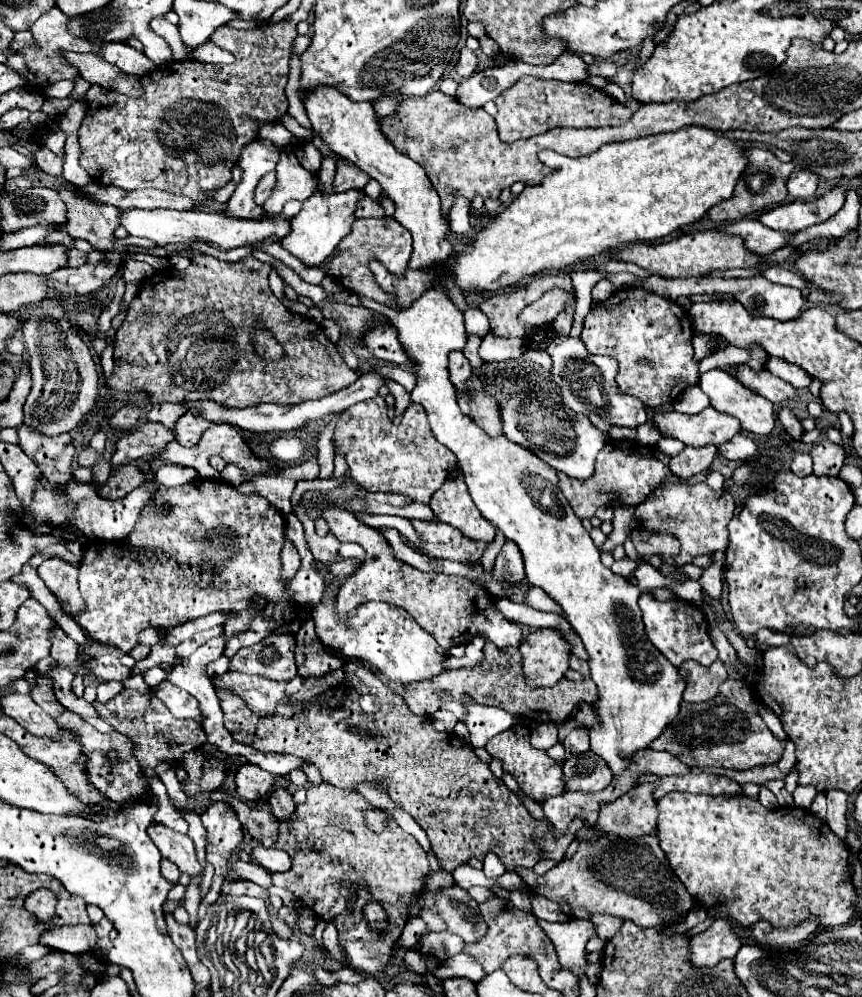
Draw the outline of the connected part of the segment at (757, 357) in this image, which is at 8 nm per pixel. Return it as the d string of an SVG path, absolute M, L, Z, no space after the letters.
M751 345L749 347L749 353L751 353L751 359L749 359L749 367L751 369L757 369L757 371L761 371L763 367L765 367L765 363L767 363L767 353L763 351L763 349L759 349L757 345Z

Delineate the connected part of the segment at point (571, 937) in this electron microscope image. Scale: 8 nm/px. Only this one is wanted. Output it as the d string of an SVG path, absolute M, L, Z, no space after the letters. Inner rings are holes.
M539 919L541 929L555 943L559 961L565 969L577 969L583 973L585 969L585 943L591 935L595 935L595 927L585 919L571 919L567 923L549 923Z

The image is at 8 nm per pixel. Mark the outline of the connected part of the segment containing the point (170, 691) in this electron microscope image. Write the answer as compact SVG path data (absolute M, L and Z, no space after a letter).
M163 681L159 687L153 689L153 693L165 703L165 707L173 713L173 717L195 719L197 723L205 721L205 717L199 711L199 701L195 697L191 697L185 689Z

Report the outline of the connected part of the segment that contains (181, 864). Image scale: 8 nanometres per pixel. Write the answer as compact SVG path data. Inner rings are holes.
M155 821L149 823L147 835L157 845L161 855L173 861L181 869L181 873L195 877L201 871L201 865L197 863L197 857L195 857L195 845L189 835L181 835Z

